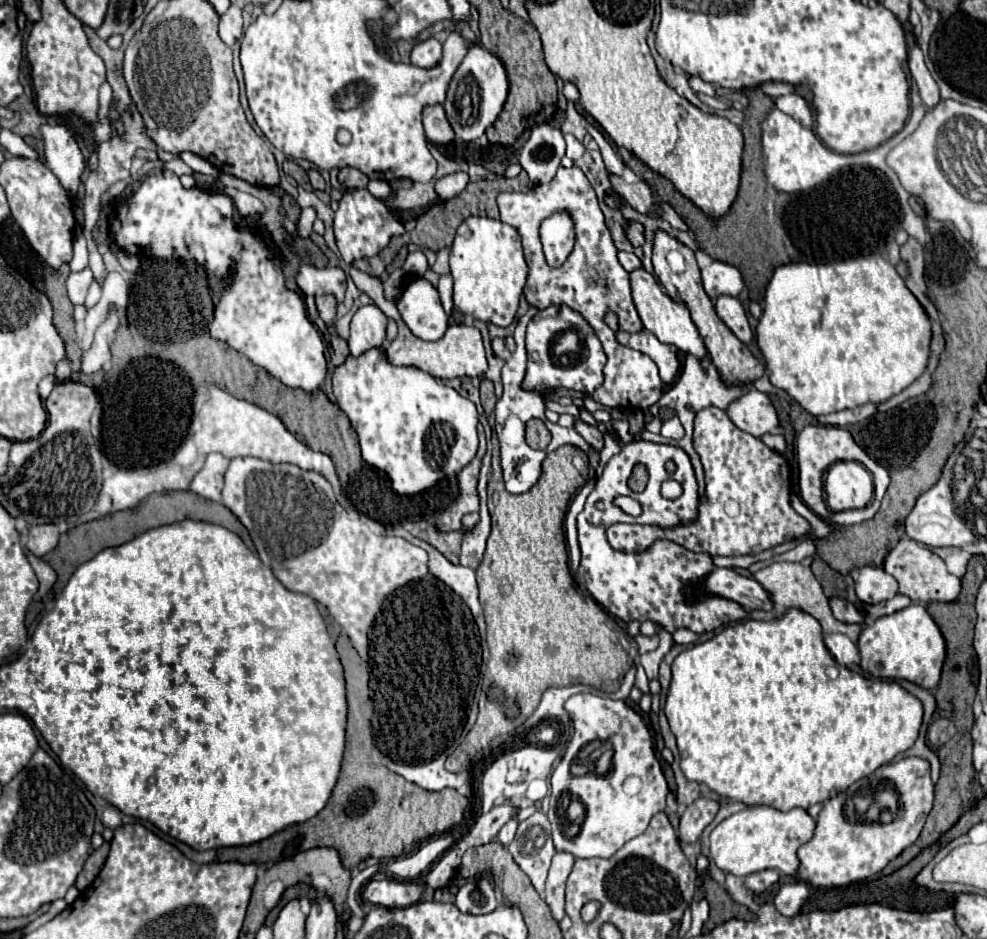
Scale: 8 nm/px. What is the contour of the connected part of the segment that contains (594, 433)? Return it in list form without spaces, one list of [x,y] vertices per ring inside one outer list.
[[[577,418],[577,420],[575,420],[575,430],[577,430],[593,448],[597,448],[597,450],[603,448],[603,434],[601,434],[601,430],[599,430],[597,426],[585,424],[581,418]]]

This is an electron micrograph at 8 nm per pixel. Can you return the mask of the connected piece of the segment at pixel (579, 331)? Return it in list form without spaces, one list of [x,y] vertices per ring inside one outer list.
[[[553,308],[547,314],[535,316],[527,326],[527,376],[523,380],[523,386],[527,390],[537,390],[539,394],[545,394],[551,388],[567,388],[581,394],[591,394],[595,388],[603,382],[603,366],[607,362],[607,356],[603,354],[601,342],[597,342],[595,332],[589,328],[589,324],[575,312],[567,314],[571,310]]]

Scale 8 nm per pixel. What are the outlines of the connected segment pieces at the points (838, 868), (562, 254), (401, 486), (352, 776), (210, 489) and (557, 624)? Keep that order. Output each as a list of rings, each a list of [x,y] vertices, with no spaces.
[[[903,758],[899,762],[881,766],[877,770],[877,778],[885,778],[895,784],[899,792],[901,814],[889,824],[849,824],[843,816],[843,802],[847,796],[837,794],[829,798],[827,802],[823,802],[823,808],[815,820],[813,838],[797,850],[799,880],[817,888],[839,888],[851,882],[871,878],[919,838],[933,804],[933,782],[929,776],[929,762],[923,758]]]
[[[557,212],[541,224],[541,244],[549,266],[561,266],[575,244],[573,220],[565,212]]]
[[[373,348],[359,358],[349,356],[345,364],[333,372],[333,394],[339,408],[347,414],[357,432],[361,456],[369,466],[383,470],[389,476],[391,488],[401,496],[423,494],[445,478],[459,476],[459,472],[477,454],[477,408],[441,380],[413,366],[393,366],[381,348]]]
[[[345,634],[337,638],[336,649],[345,673],[348,713],[343,766],[327,806],[315,818],[277,832],[263,842],[237,848],[219,848],[219,862],[231,860],[243,864],[265,864],[293,858],[295,854],[317,846],[331,846],[339,852],[343,866],[349,870],[367,858],[397,858],[406,852],[409,843],[422,843],[430,836],[449,832],[461,822],[469,801],[457,790],[445,788],[439,792],[428,791],[383,766],[383,754],[371,746],[372,735],[367,734],[367,722],[371,722],[374,714],[374,705],[369,705],[372,703],[369,666],[357,656]]]
[[[209,454],[205,466],[201,468],[201,472],[193,478],[191,482],[191,492],[213,500],[213,502],[221,502],[221,490],[223,490],[223,476],[225,470],[229,466],[229,460],[221,454]]]
[[[561,446],[547,454],[539,482],[519,496],[507,494],[499,466],[493,468],[487,490],[493,530],[487,540],[485,558],[477,568],[479,600],[485,612],[487,644],[491,650],[489,664],[486,664],[491,682],[489,688],[481,687],[479,718],[467,736],[467,742],[477,750],[487,746],[493,738],[519,728],[539,706],[543,690],[551,686],[587,684],[611,694],[619,690],[625,672],[633,666],[633,658],[623,650],[615,630],[609,626],[609,622],[613,622],[609,614],[593,598],[589,598],[587,606],[587,600],[577,592],[575,580],[569,572],[563,520],[573,492],[585,484],[585,476],[573,466],[573,456],[581,456],[585,460],[585,454],[575,446]]]

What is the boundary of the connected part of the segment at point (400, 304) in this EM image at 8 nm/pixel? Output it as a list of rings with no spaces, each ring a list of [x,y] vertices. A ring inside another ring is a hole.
[[[423,278],[405,286],[397,300],[397,308],[409,330],[421,340],[439,340],[449,326],[439,292]]]

